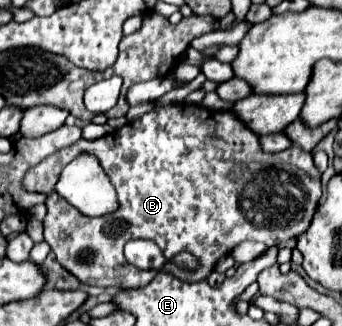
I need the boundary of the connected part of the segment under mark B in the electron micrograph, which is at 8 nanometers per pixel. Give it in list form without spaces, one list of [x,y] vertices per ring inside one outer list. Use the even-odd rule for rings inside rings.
[[[170,104],[170,106],[154,106],[148,114],[138,118],[136,122],[124,124],[120,130],[114,130],[96,140],[80,138],[74,146],[66,146],[56,154],[44,158],[38,166],[34,166],[26,178],[24,188],[46,194],[48,214],[44,218],[44,240],[50,244],[58,262],[72,272],[80,282],[92,286],[114,286],[114,288],[142,288],[150,280],[154,280],[160,272],[174,274],[184,282],[202,282],[208,280],[216,262],[230,254],[232,248],[244,240],[262,242],[266,246],[282,244],[284,240],[302,234],[316,212],[318,198],[322,196],[320,188],[320,172],[312,162],[312,154],[292,146],[290,150],[266,154],[260,148],[258,134],[248,130],[234,112],[230,110],[208,110],[200,104]],[[78,154],[92,154],[100,160],[100,166],[108,174],[112,186],[118,192],[118,210],[106,214],[102,218],[82,216],[82,212],[70,206],[62,196],[54,194],[54,186],[58,182],[58,174],[64,170],[68,162],[72,162]],[[128,240],[152,240],[162,250],[164,262],[162,270],[140,270],[126,262],[124,244]],[[178,252],[190,252],[198,256],[200,266],[194,272],[178,268],[172,258]]]

